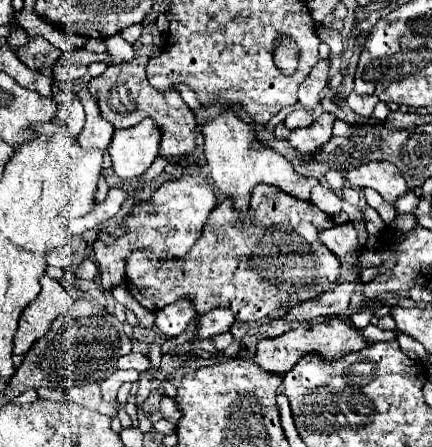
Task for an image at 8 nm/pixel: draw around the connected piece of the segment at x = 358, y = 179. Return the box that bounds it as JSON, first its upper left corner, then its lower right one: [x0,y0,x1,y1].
[347,162,409,204]

